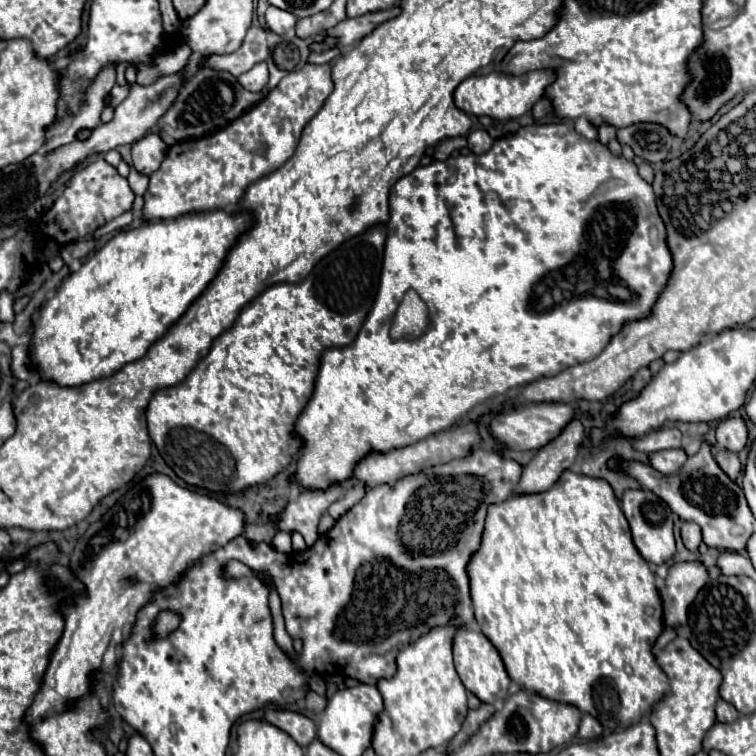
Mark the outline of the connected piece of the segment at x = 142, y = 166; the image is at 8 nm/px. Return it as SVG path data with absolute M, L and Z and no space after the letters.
M149 133L133 143L131 149L133 167L143 175L151 175L155 169L159 169L165 153L167 153L167 145L161 141L161 137L157 133Z

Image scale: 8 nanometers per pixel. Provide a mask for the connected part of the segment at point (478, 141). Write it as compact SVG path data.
M477 129L477 131L471 131L467 135L467 145L469 145L469 149L473 153L481 155L481 153L485 153L493 145L493 139L489 137L489 133L485 129Z

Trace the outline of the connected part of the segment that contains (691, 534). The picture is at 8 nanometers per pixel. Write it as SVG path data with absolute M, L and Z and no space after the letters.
M683 521L683 527L681 527L681 537L683 537L683 543L689 551L697 551L699 543L701 543L701 529L697 523L693 521Z

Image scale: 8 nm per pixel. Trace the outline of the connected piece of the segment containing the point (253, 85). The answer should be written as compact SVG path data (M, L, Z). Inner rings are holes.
M257 63L251 71L239 75L237 81L239 81L239 83L243 85L243 89L247 89L247 91L255 91L255 93L263 91L263 87L265 87L267 81L269 81L267 63Z

